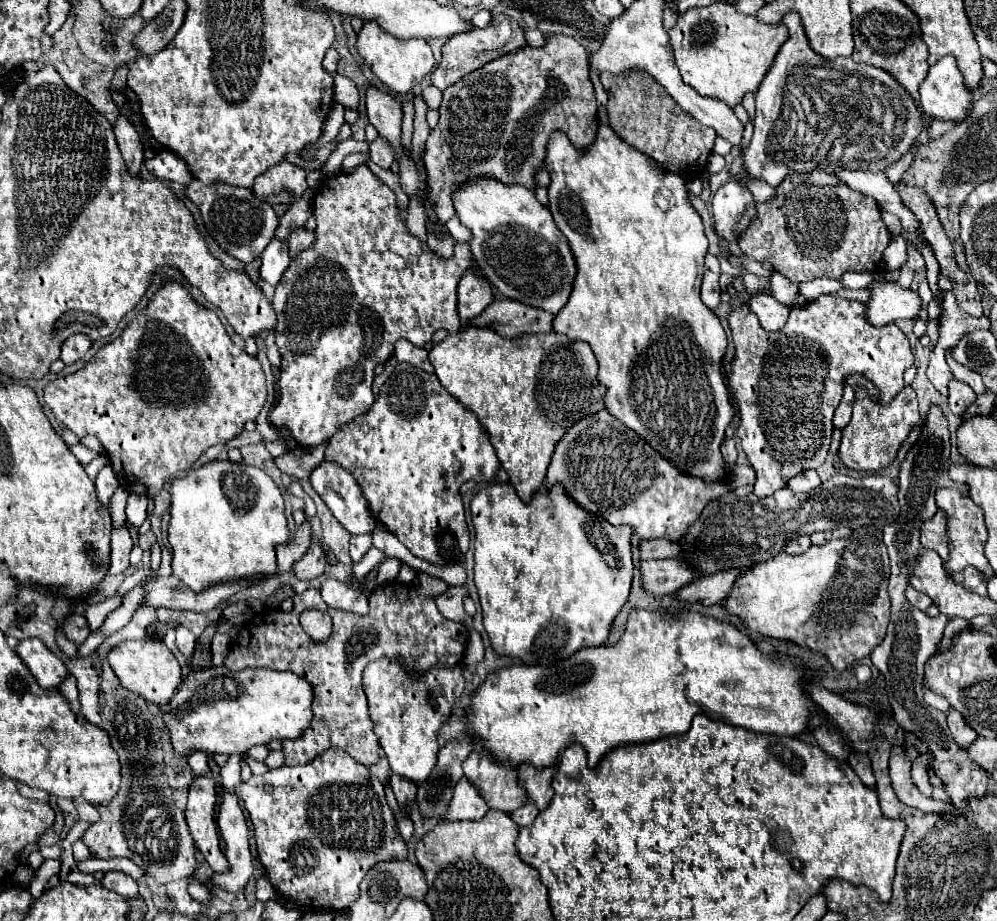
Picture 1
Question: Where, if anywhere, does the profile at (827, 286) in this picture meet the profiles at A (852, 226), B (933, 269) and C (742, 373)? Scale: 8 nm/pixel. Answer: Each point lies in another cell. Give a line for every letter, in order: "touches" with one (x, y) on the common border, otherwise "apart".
A: touches (819, 277)
B: apart
C: touches (822, 295)

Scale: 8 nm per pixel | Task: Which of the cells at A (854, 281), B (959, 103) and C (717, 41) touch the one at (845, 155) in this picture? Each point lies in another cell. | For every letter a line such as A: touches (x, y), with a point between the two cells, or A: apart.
A: apart
B: touches (925, 111)
C: touches (775, 54)

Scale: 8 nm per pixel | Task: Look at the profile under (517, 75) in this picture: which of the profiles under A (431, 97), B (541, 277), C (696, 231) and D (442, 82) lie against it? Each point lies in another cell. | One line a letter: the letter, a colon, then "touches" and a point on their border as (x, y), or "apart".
A: touches (441, 100)
B: touches (484, 175)
C: touches (570, 141)
D: touches (484, 65)

